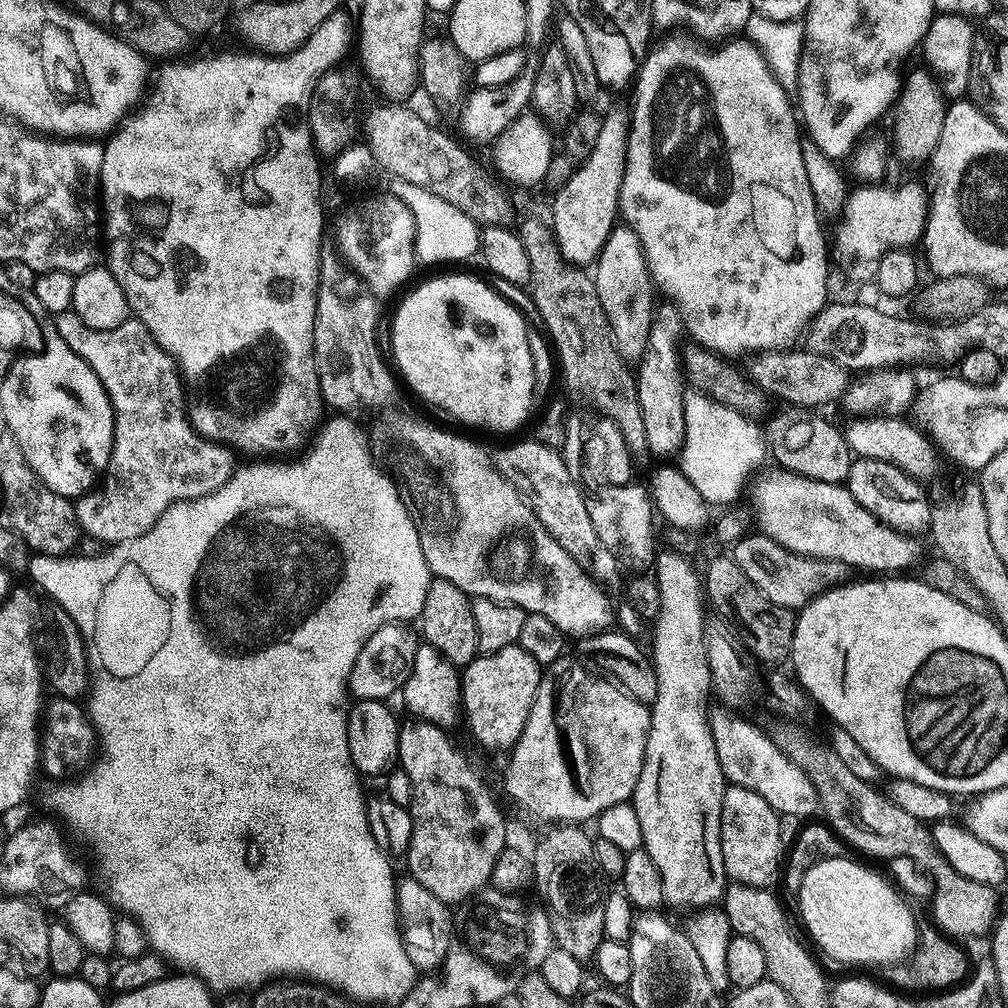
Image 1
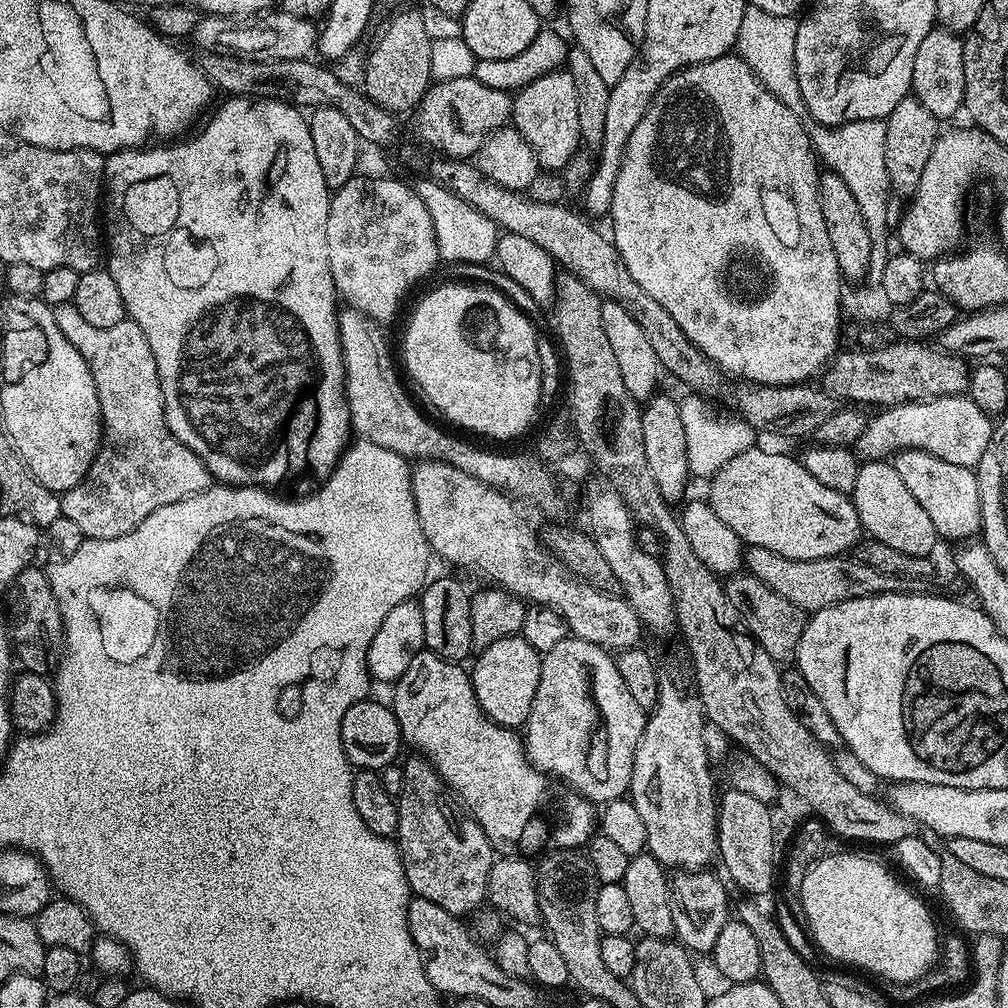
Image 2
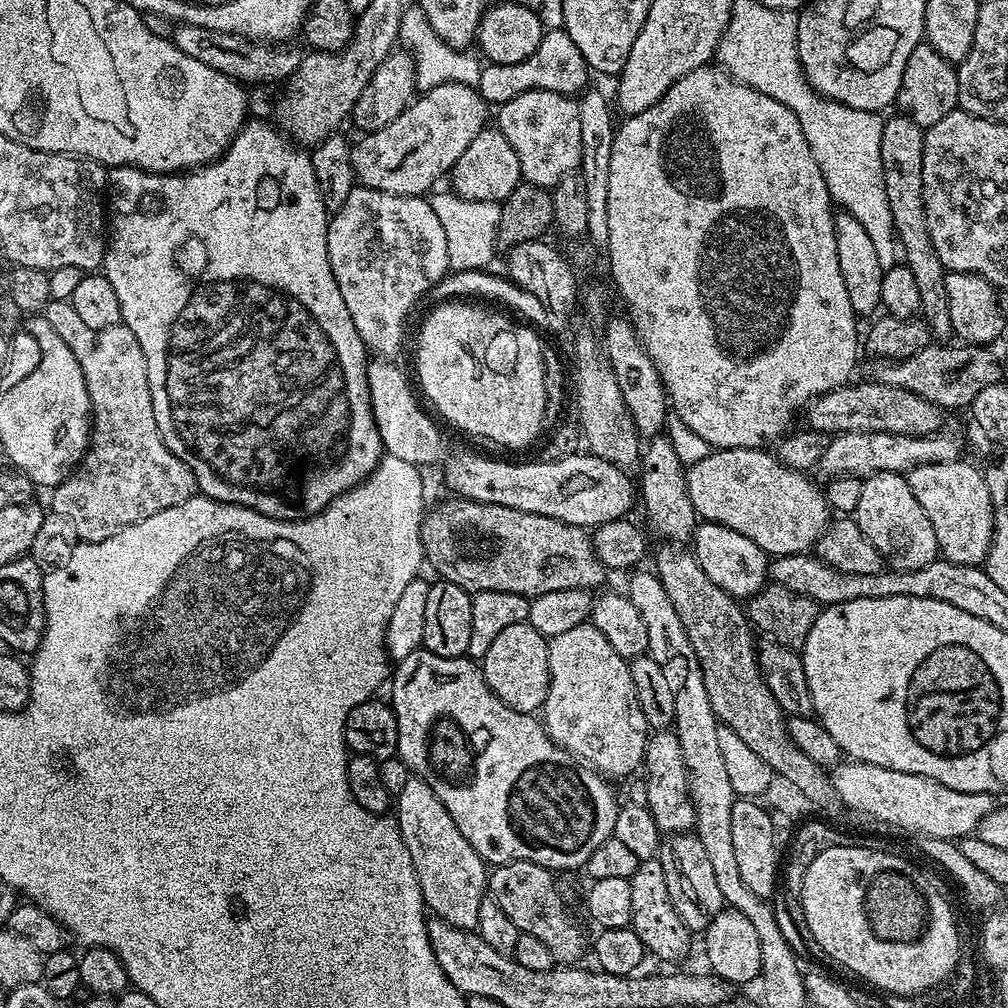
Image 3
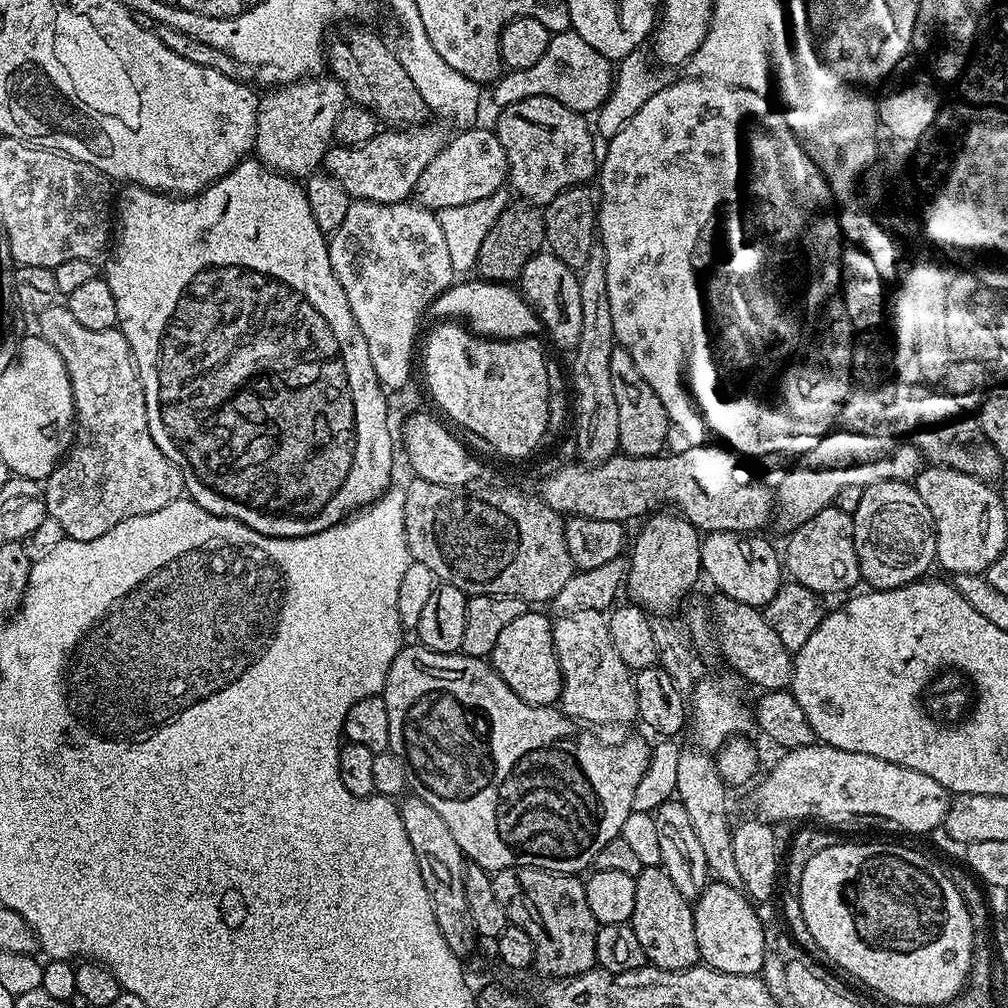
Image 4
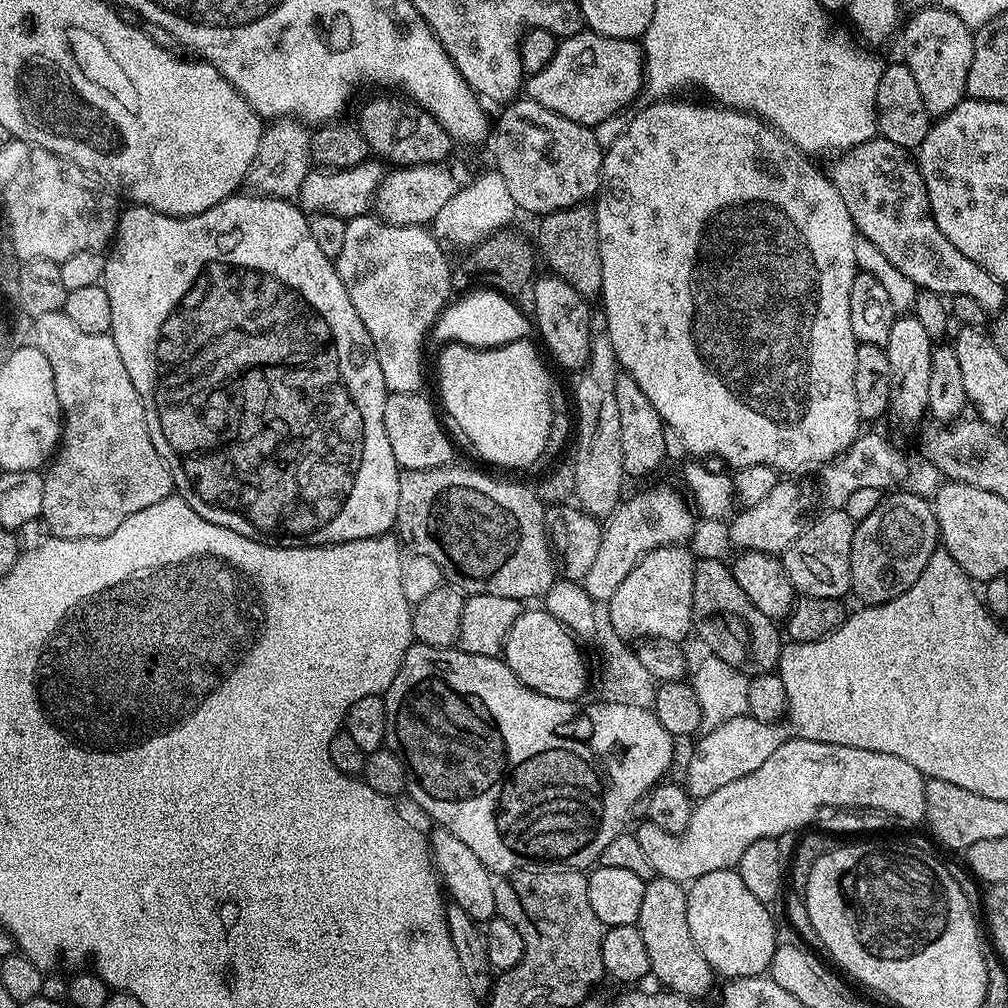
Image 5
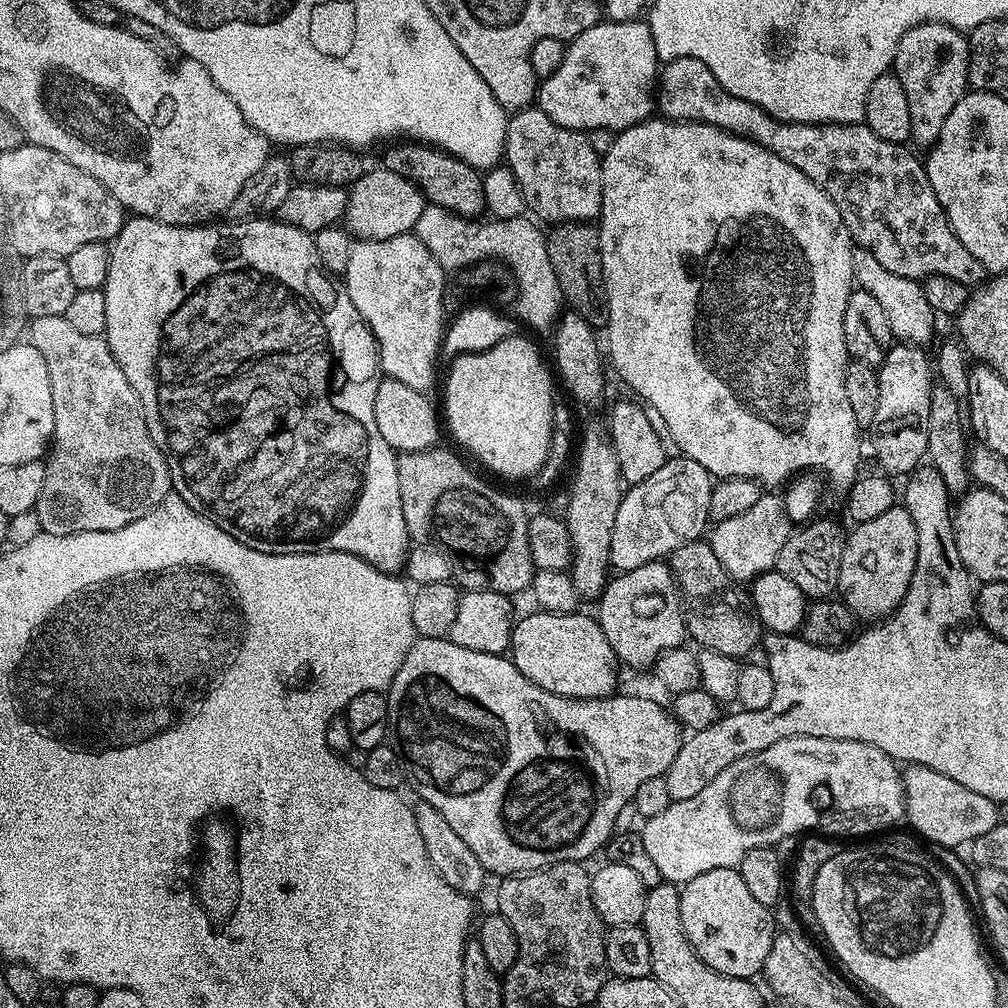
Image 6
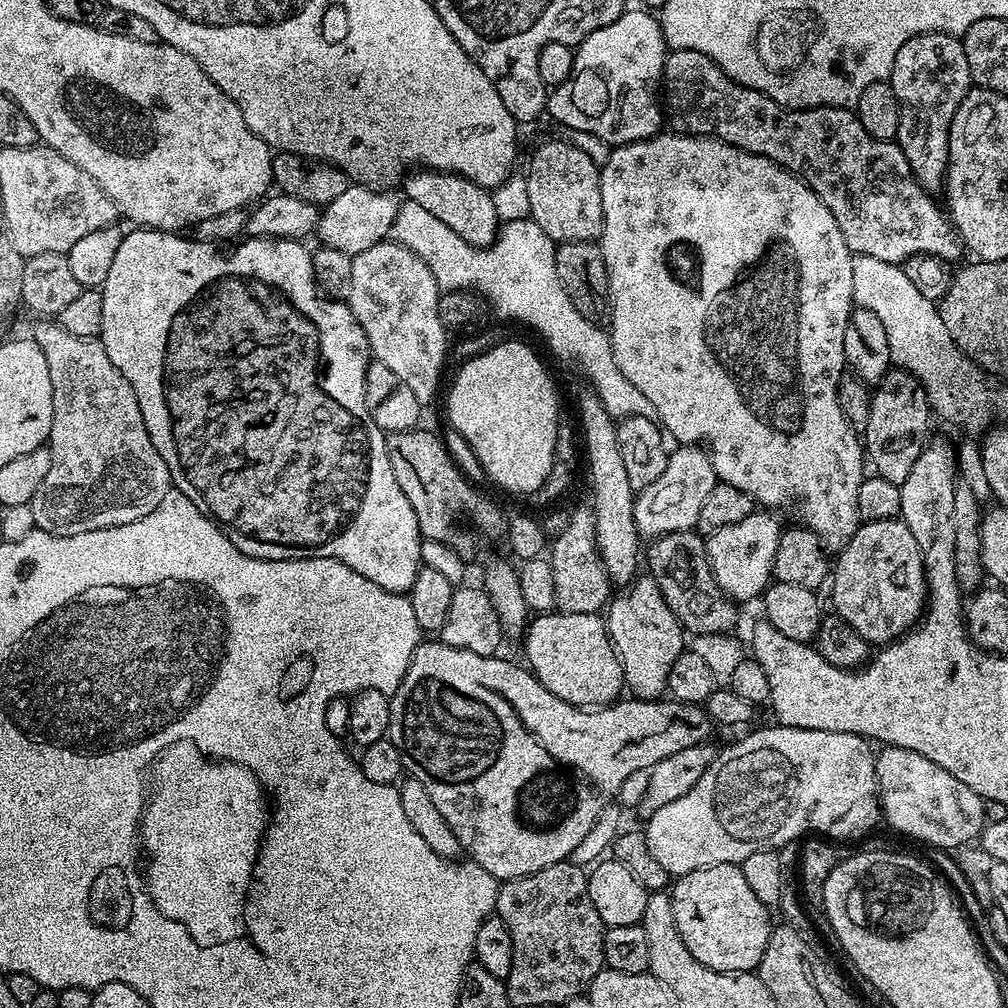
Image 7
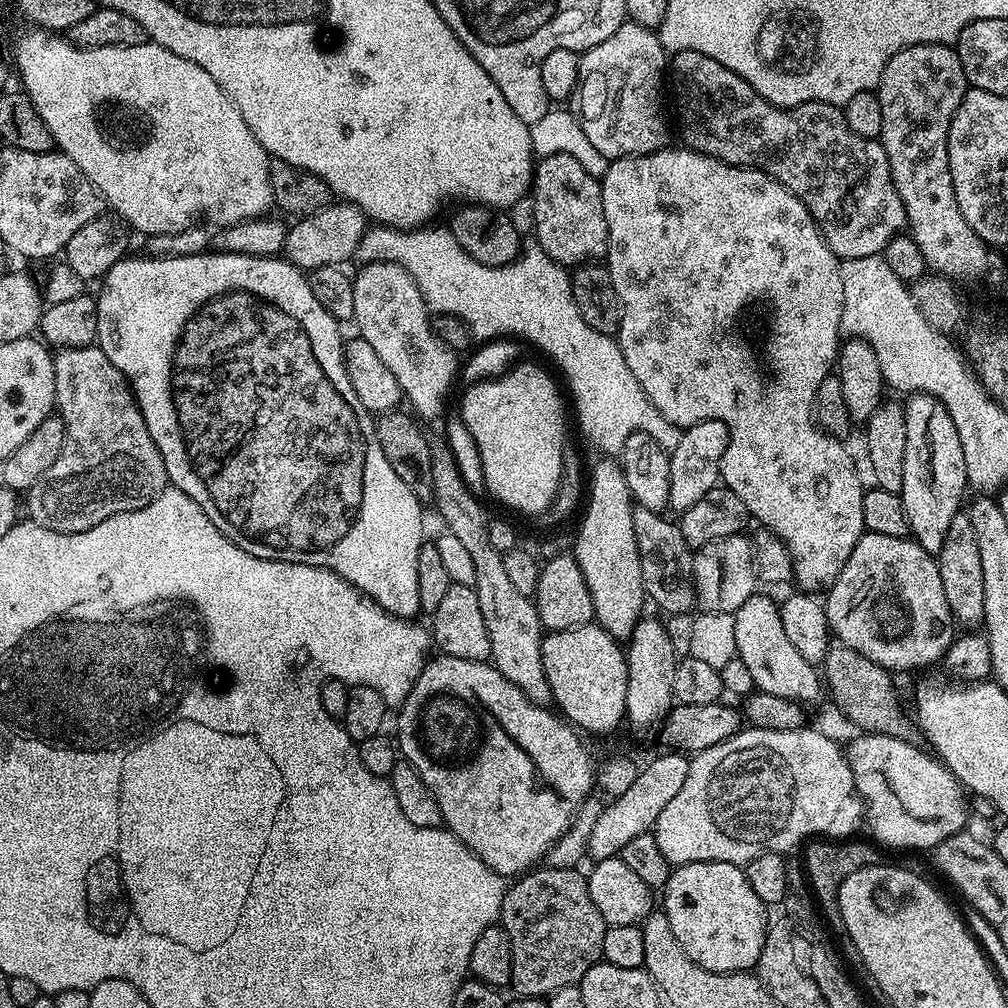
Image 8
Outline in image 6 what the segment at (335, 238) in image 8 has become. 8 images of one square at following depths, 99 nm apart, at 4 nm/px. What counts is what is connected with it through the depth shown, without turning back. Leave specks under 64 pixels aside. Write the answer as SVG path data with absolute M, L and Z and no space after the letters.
M383 166L377 168L369 167L362 178L358 178L347 189L348 208L344 212L344 220L346 228L353 237L364 240L385 240L386 238L394 238L395 236L407 236L413 231L421 217L426 199L423 192L416 187L414 181L409 180L407 176L402 174L394 174L390 169Z

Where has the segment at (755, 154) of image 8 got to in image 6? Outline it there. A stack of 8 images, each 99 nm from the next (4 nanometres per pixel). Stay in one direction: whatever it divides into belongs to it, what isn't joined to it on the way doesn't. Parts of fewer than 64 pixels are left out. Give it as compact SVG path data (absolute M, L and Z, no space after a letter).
M674 58L659 69L656 104L661 117L696 120L699 124L710 124L725 128L728 132L743 134L786 158L792 166L798 166L798 170L802 170L802 174L806 174L834 202L834 206L838 206L838 214L842 214L842 222L846 222L853 241L872 252L874 258L886 266L886 270L894 270L894 274L902 274L911 280L923 281L930 276L941 276L954 278L954 282L969 286L979 285L985 279L982 262L978 262L978 258L974 258L974 254L970 254L970 250L958 242L958 234L954 234L930 186L921 157L919 160L914 153L907 152L904 144L878 138L878 134L874 134L867 124L786 124L783 120L775 120L766 110L754 106L754 102L746 102L725 90L718 78L710 74L710 66L698 58Z

